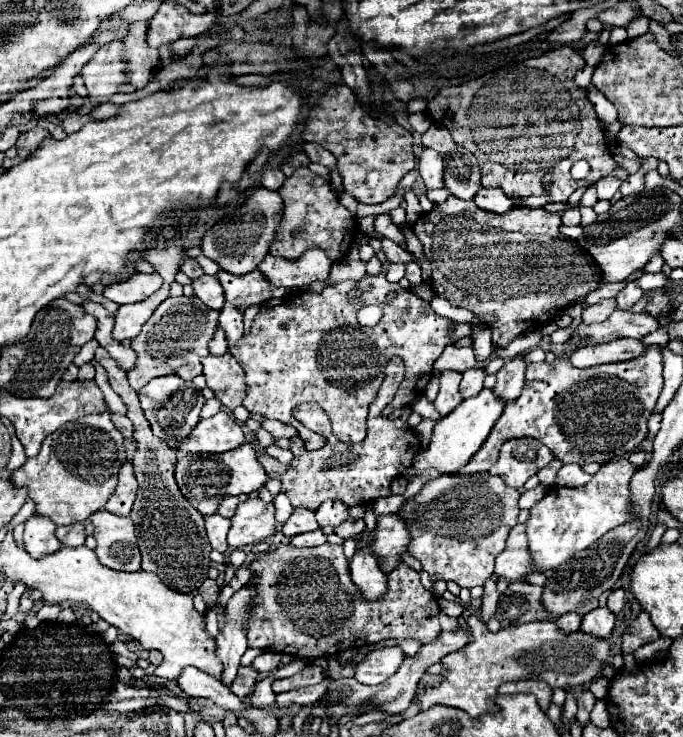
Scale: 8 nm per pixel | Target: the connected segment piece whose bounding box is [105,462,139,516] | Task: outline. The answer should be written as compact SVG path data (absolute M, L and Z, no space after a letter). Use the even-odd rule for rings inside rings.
M125 462L119 472L119 484L117 484L113 496L109 498L109 502L105 504L105 510L119 514L119 516L129 516L135 496L137 496L137 488L139 488L139 484L133 476L133 466L131 466L131 462Z

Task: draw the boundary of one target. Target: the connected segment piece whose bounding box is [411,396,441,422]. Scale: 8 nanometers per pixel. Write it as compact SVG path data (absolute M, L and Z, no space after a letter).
M421 396L413 406L411 406L417 414L421 414L423 418L429 418L429 420L433 420L433 422L437 422L441 416L439 416L439 412L435 410L435 404L431 402L431 400L427 400L425 396Z

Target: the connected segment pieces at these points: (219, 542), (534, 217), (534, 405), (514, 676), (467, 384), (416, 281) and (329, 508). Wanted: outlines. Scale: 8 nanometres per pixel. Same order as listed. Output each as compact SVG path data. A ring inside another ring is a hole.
M211 514L205 516L205 528L207 528L207 536L211 546L217 552L229 554L229 544L227 544L227 530L229 530L229 518L223 518L219 514Z
M449 196L445 204L425 212L411 230L421 240L423 252L431 262L431 288L435 294L447 298L453 306L471 310L475 316L483 318L485 324L489 324L491 318L497 318L499 328L493 328L493 344L505 348L519 334L545 326L567 306L583 300L603 284L591 254L559 232L559 220L559 214L551 214L543 208L511 208L505 214L487 214L487 210L479 210L473 200ZM509 232L517 232L517 242L507 240Z
M659 344L649 346L639 358L585 370L573 368L567 358L557 358L555 364L541 362L527 366L521 396L505 406L503 416L495 422L495 430L491 430L491 438L483 442L483 450L459 474L487 472L495 464L503 442L515 436L539 440L565 464L607 464L629 456L647 436L647 420L663 388L661 372L663 356Z
M476 615L469 616L466 621L473 630L473 642L443 658L441 674L445 674L445 678L437 688L417 692L421 710L445 704L465 710L471 718L479 718L485 712L499 710L495 704L497 688L505 682L541 680L551 688L583 688L595 682L601 676L603 666L609 664L611 642L607 638L587 636L587 632L581 630L563 634L551 620L519 624L515 628L499 630L497 634L491 634Z
M471 368L471 370L465 370L463 372L463 380L461 380L461 386L459 386L459 394L463 398L471 398L475 394L479 394L483 390L483 378L485 378L485 372L481 368Z
M409 262L409 264L407 264L405 278L411 282L411 286L421 286L421 284L423 284L423 278L421 278L421 268L419 268L419 264L417 264L417 262Z
M339 500L323 502L315 514L317 514L317 522L319 522L321 528L323 526L339 526L341 522L345 522L349 518L347 506Z

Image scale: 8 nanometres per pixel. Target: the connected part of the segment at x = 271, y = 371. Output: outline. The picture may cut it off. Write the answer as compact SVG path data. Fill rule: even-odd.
M383 262L383 270L377 276L367 274L359 282L345 280L345 282L327 286L321 294L311 294L311 292L287 294L283 298L271 298L271 300L267 300L267 302L263 302L259 306L259 314L253 320L249 336L243 336L235 346L229 348L229 352L235 358L239 358L239 364L245 370L247 398L243 400L243 406L249 412L253 412L253 414L257 412L257 414L263 414L267 418L291 424L299 432L299 436L305 440L305 448L313 450L313 448L317 448L317 434L311 432L309 428L305 428L305 424L301 424L299 420L295 420L293 410L299 404L319 404L327 412L327 416L331 420L333 434L341 442L347 442L347 444L361 442L365 438L367 408L369 408L371 400L377 396L377 390L379 390L381 380L383 380L383 366L387 364L387 360L391 356L401 356L403 358L403 362L405 362L405 380L403 380L403 386L397 390L393 402L385 408L385 416L389 416L397 408L413 404L423 394L425 384L431 378L433 362L441 356L445 346L455 344L461 338L471 338L473 328L477 324L481 324L481 320L473 318L473 322L459 324L459 322L453 322L449 318L443 318L443 316L435 314L433 308L429 306L429 302L421 300L411 290L401 288L397 282L389 282L385 278L387 266L389 266L389 262ZM353 288L359 288L363 294L359 296L359 300L351 302L347 298L347 294ZM387 292L397 292L397 298L391 304L383 306L383 318L379 320L379 324L373 326L373 328L359 326L355 314L363 306L363 302L385 300Z

